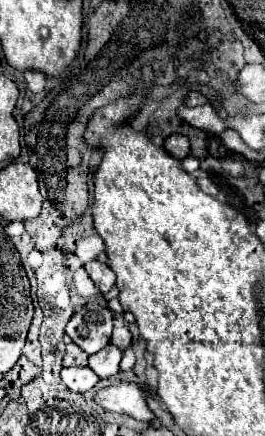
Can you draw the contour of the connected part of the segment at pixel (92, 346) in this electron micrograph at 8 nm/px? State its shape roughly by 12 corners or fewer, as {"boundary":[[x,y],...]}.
{"boundary":[[90,303],[66,325],[86,353],[110,343],[112,311]]}

